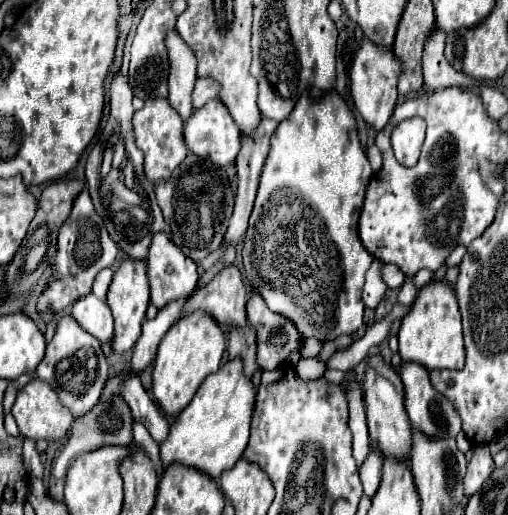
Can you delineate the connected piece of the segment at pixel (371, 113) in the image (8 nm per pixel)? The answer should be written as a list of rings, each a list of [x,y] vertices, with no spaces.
[[[374,44],[360,46],[350,70],[350,94],[364,122],[370,124],[376,132],[380,132],[388,124],[396,108],[398,76],[400,76],[400,62],[396,60],[394,52],[384,52],[382,48],[376,48]]]

